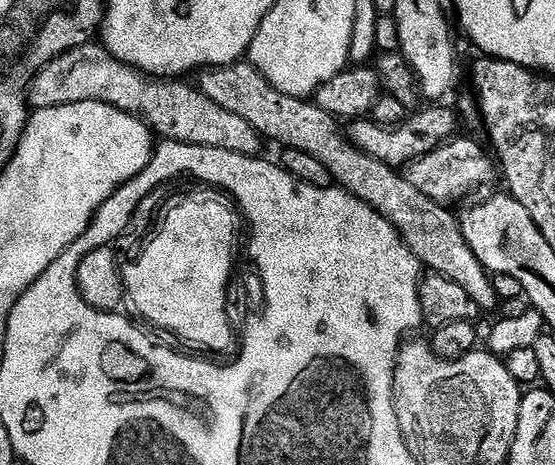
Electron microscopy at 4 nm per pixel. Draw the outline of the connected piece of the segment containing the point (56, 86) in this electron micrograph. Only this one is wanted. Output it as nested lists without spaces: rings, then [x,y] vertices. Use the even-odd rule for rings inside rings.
[[[101,43],[81,45],[48,63],[34,76],[28,90],[28,105],[31,110],[47,109],[48,107],[64,107],[72,103],[88,103],[99,101],[108,103],[125,113],[133,113],[138,120],[146,124],[151,134],[157,135],[162,141],[175,141],[185,145],[196,147],[212,147],[232,151],[236,155],[257,158],[264,146],[262,134],[257,133],[248,123],[248,119],[240,119],[240,115],[232,115],[230,111],[224,111],[224,107],[212,103],[206,95],[200,92],[193,84],[185,85],[182,79],[159,79],[141,73],[122,61],[117,61],[114,56]]]

